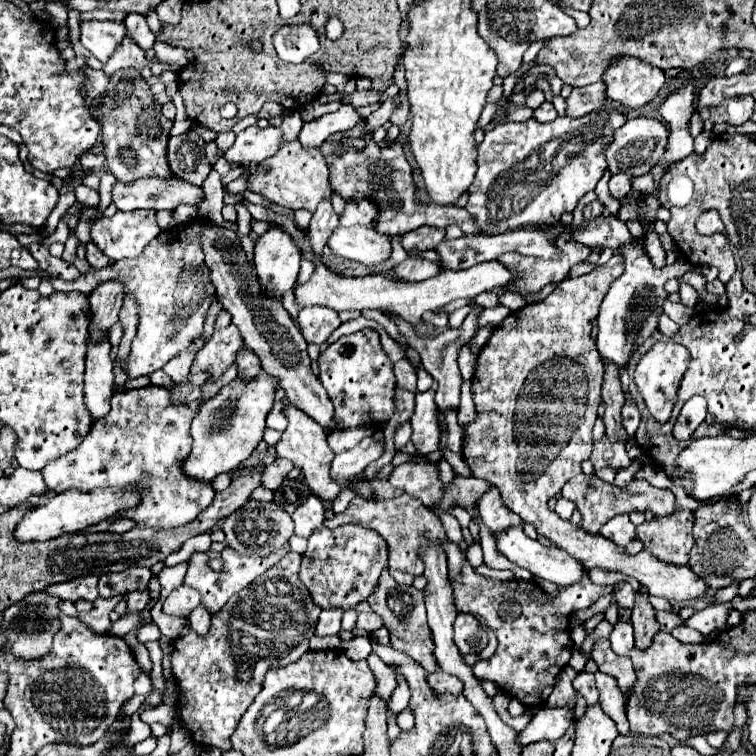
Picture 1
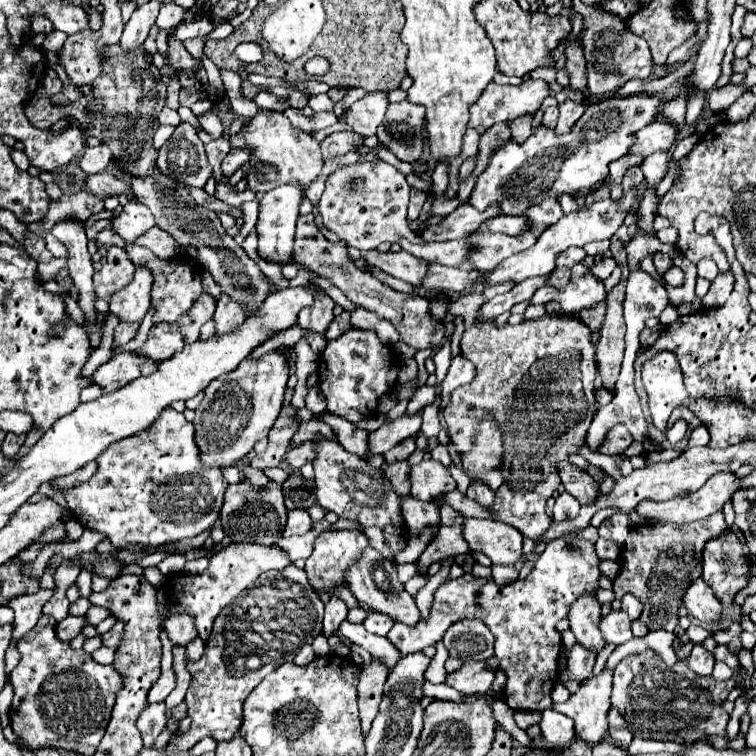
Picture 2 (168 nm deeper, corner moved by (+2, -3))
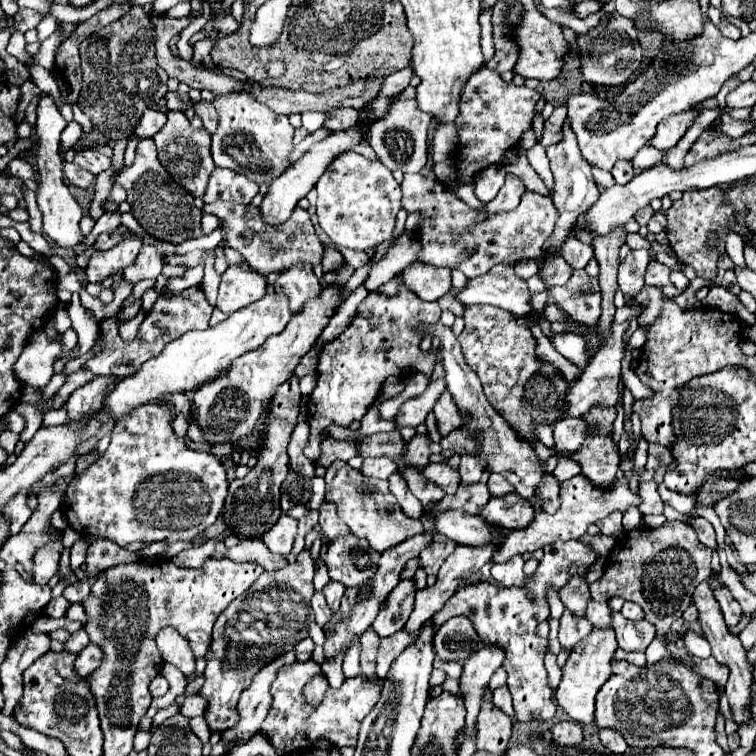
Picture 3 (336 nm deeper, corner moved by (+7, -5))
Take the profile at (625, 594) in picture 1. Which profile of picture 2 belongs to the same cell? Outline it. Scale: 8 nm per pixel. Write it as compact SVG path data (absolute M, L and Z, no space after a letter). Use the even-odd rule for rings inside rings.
M625 595L623 597L623 607L621 607L631 619L639 619L639 615L641 615L641 611L643 611L643 607L641 607L641 603L633 597L633 595Z

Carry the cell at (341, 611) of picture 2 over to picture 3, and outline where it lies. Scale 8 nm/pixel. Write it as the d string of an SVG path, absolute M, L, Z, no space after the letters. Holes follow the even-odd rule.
M330 581L330 583L322 589L322 593L324 593L324 597L326 597L326 603L328 603L328 607L330 607L332 611L338 611L340 599L342 599L344 591L346 591L344 585L340 585L338 581Z

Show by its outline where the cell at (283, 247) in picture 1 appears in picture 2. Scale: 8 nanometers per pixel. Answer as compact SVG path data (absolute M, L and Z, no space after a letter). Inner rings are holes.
M285 183L263 195L261 207L259 207L259 221L257 221L259 255L263 259L279 263L279 265L289 263L289 257L293 253L293 235L295 235L295 223L299 217L301 199L303 199L303 191L299 183Z

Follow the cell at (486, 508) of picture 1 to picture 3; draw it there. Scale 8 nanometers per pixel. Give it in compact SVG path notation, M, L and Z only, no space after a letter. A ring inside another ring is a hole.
M462 457L462 459L460 459L458 473L460 473L462 485L478 483L480 477L482 477L482 471L484 471L484 469L480 469L480 463L476 461L476 457Z

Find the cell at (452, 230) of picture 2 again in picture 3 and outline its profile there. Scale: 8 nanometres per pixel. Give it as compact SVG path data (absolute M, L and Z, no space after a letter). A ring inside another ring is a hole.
M508 173L506 183L502 185L496 199L492 199L490 203L484 203L480 207L480 211L484 211L486 215L494 215L494 213L500 213L500 211L512 211L520 203L522 193L524 193L524 183L518 177Z

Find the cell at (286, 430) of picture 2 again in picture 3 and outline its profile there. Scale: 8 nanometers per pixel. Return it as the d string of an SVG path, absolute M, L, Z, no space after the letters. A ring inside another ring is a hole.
M290 377L274 393L274 399L270 405L270 417L284 419L288 423L296 423L298 421L298 403L300 403L298 377Z

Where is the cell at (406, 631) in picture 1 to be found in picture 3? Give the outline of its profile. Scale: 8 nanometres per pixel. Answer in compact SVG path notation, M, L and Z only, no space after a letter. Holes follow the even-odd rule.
M348 535L328 545L326 567L328 567L330 579L346 587L358 587L374 577L378 559L380 559L380 553L374 551L368 545L368 541L360 541L358 537Z

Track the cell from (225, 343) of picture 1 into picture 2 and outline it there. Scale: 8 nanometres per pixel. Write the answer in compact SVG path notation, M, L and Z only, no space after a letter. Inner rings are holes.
M221 293L219 301L217 301L217 311L215 311L215 325L217 325L217 333L225 333L225 331L233 331L237 329L243 321L245 321L245 307L241 307L241 303L237 303L233 297Z

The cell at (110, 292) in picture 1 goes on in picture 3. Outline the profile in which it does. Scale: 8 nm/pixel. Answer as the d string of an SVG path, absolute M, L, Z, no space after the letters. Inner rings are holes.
M138 235L132 237L134 239L126 239L108 251L94 251L86 267L86 281L100 283L106 277L112 277L116 271L130 267L132 261L136 259L136 253L142 249L142 239Z

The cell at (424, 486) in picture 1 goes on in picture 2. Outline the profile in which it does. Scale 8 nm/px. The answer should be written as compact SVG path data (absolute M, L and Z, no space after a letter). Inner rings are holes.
M433 459L421 461L411 471L411 495L421 501L435 501L447 491L457 489L455 479L451 477L449 469Z

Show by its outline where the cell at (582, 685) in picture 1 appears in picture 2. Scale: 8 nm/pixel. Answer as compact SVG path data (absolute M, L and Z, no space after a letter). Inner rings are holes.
M573 645L573 649L567 653L567 669L559 675L559 681L565 681L569 677L573 679L587 679L589 675L593 675L593 665L595 665L595 657L593 651L585 651L585 647L581 645Z

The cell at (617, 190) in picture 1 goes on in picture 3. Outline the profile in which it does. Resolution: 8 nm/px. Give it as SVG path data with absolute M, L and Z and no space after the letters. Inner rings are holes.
M620 161L620 165L614 165L612 175L614 175L614 179L616 179L618 185L626 185L626 183L630 183L632 177L634 177L632 163L630 163L630 161Z

